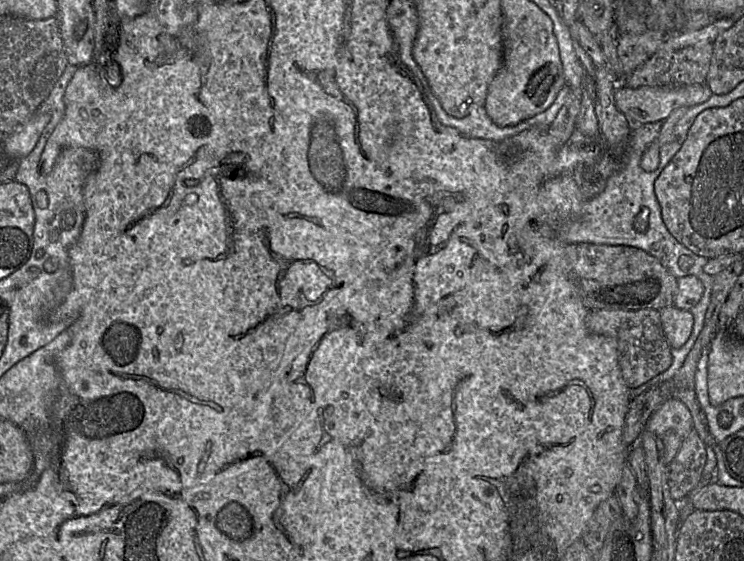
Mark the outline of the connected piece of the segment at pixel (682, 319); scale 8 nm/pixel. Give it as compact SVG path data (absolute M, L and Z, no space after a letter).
M675 306L662 308L659 311L668 343L672 349L681 347L692 333L694 325L693 314L690 310L679 309Z

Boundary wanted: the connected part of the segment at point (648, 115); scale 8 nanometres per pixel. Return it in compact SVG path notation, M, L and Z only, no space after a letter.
M704 83L678 88L661 88L643 86L639 88L617 86L614 99L617 108L625 114L633 126L665 121L677 108L691 107L706 102L713 95L712 90Z

